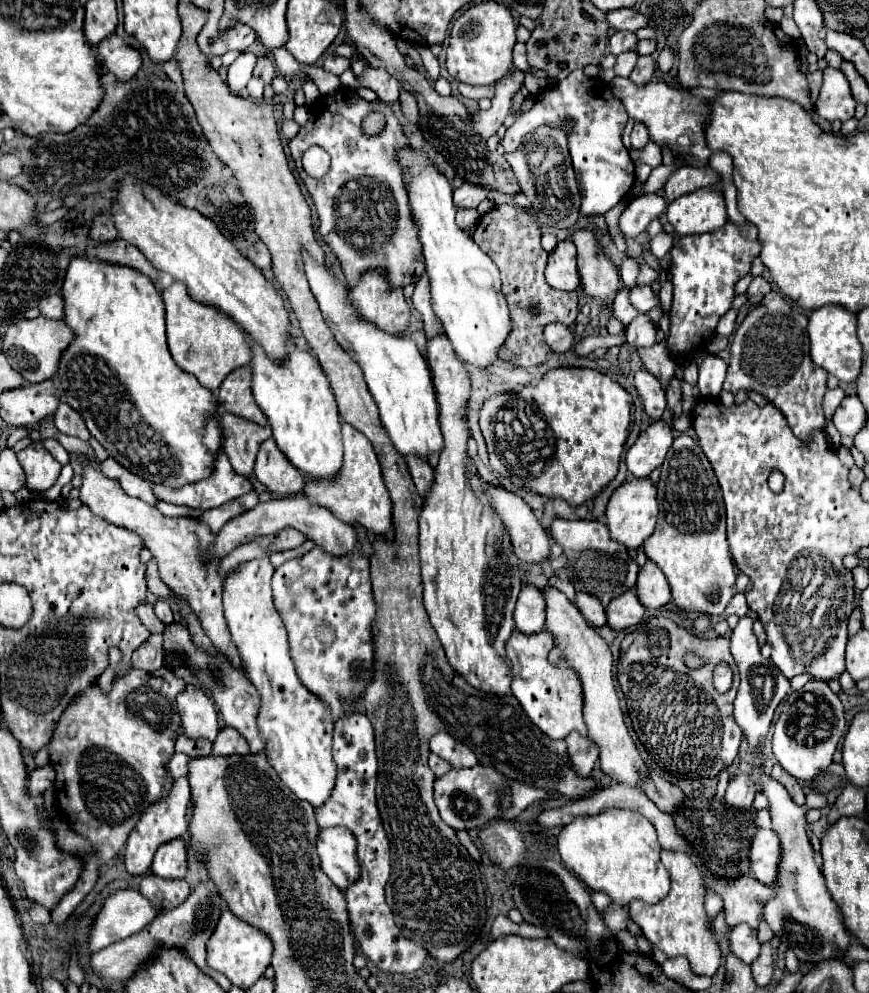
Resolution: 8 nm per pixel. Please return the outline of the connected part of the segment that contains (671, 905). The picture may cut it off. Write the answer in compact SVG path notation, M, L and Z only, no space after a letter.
M661 850L661 862L671 874L671 890L669 894L657 904L645 904L641 900L633 900L629 904L631 918L643 934L651 940L651 944L663 950L669 958L687 956L691 970L701 976L713 976L721 964L721 946L715 934L711 932L709 916L705 912L705 880L697 864L691 856L679 850Z

